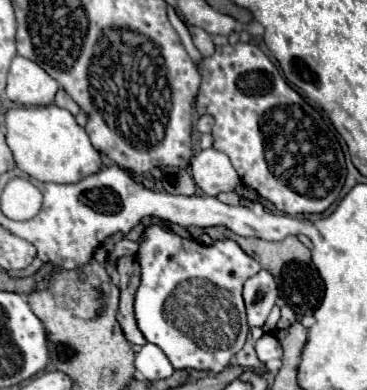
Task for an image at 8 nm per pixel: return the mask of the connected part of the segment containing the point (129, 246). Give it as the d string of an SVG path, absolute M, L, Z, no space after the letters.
M121 239L121 241L117 241L115 247L109 251L109 255L107 255L107 263L115 265L123 255L131 255L131 253L135 253L137 249L139 249L137 243L133 243L133 241L129 241L129 239Z

